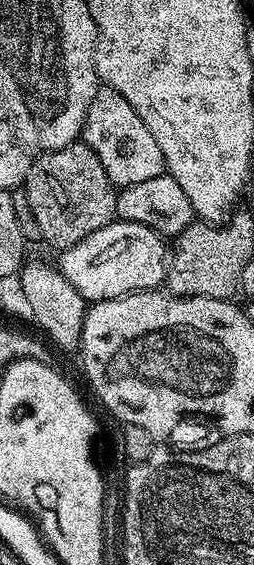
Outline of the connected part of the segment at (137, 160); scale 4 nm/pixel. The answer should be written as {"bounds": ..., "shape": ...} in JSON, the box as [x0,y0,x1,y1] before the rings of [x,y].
{"bounds":[81,85,166,186],"shape":[[[98,85],[95,100],[91,100],[89,111],[85,114],[85,127],[81,130],[81,138],[99,156],[103,164],[103,172],[113,182],[114,186],[130,186],[143,184],[143,180],[155,180],[155,176],[166,173],[163,151],[155,144],[155,136],[139,120],[139,112],[119,96],[109,86]]]}

